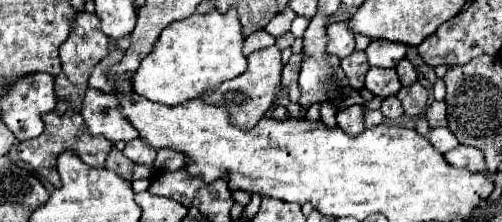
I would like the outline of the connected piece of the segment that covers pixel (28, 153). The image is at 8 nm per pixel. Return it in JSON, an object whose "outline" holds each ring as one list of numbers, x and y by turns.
{"outline":[[66,110,62,116,56,112,46,112,42,116,42,120,44,120,44,132,40,136,36,136,34,140,20,142,18,156,20,156,20,160,28,162,38,174,42,174,54,188,58,188,58,184,60,184,60,176,54,170,56,170,56,156,62,150,76,150,76,154,80,154,80,158,84,162,88,162,90,166,104,166,104,158,106,158,108,150,112,148,112,142,106,138,90,136,86,126,84,126,84,120,78,112]]}

